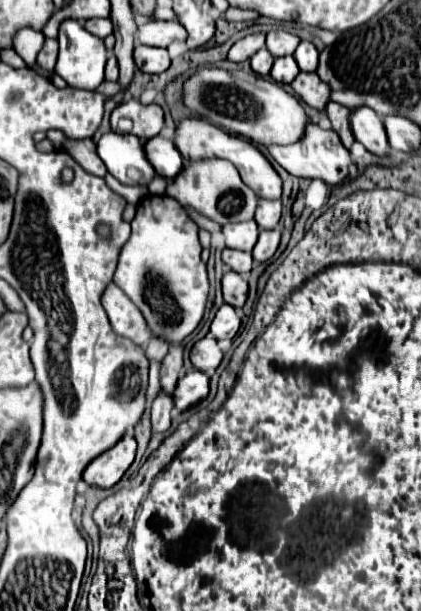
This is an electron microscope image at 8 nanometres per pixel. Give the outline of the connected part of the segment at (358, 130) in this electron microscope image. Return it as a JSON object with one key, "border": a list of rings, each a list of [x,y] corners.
{"border":[[[368,107],[354,109],[350,115],[350,125],[356,141],[360,141],[370,153],[378,157],[388,157],[386,129],[382,127],[382,117]]]}

